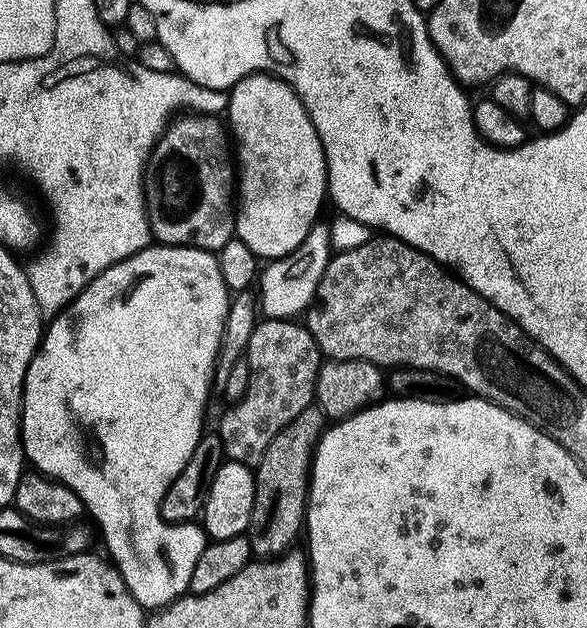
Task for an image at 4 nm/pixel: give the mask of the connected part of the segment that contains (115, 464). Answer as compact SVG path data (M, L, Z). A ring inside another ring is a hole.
M149 246L137 256L106 270L87 288L68 308L47 325L40 349L24 379L24 420L20 430L24 437L24 455L27 463L32 464L37 473L66 485L78 498L82 498L89 517L96 519L100 532L104 535L104 544L111 563L120 571L130 594L146 610L168 608L181 596L189 595L190 578L194 578L194 569L198 567L198 558L207 550L210 543L208 533L199 523L170 524L161 519L160 511L171 484L186 469L187 463L194 457L198 444L206 435L204 414L208 410L208 399L214 393L216 378L216 359L220 357L220 345L224 342L224 327L228 324L228 306L230 293L226 282L222 282L220 261L211 252L200 248L169 248L167 246Z

